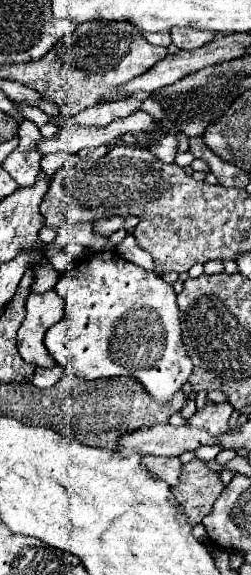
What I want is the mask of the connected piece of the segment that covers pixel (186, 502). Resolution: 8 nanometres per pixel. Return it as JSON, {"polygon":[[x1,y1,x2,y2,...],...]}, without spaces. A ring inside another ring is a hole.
{"polygon":[[194,460,182,466,180,484,172,492,182,504,188,522,194,526,212,512,212,504,222,494,222,490,224,484,220,480,220,472,214,472,202,460]]}

